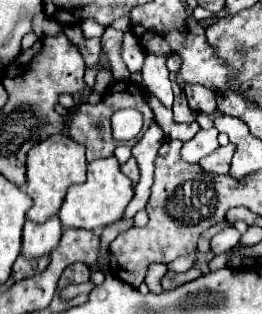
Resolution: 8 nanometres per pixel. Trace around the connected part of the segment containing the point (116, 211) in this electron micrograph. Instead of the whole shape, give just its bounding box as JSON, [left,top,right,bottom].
[60,158,134,230]

